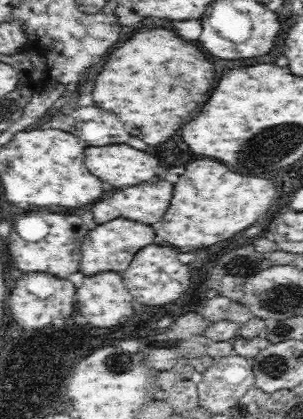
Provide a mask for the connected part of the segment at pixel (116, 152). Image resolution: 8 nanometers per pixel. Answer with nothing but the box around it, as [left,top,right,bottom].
[85,145,159,187]

